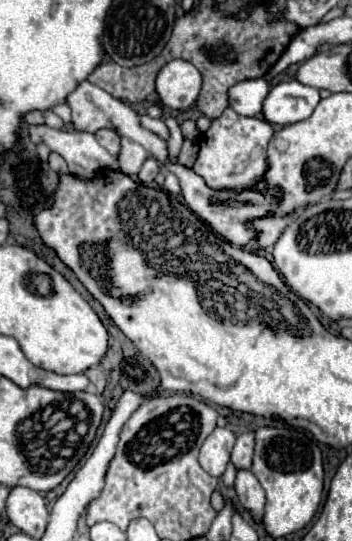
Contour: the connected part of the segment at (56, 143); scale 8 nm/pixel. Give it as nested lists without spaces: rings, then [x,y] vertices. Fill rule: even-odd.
[[[30,126],[30,138],[34,144],[46,144],[52,152],[60,154],[70,174],[80,180],[92,180],[98,170],[120,170],[118,160],[98,144],[94,134]]]

